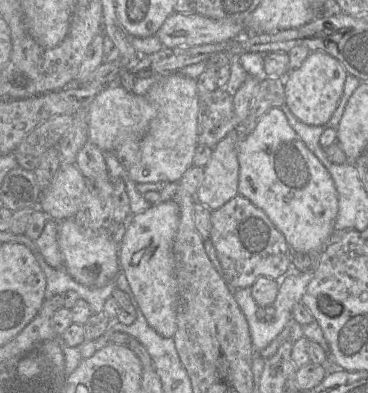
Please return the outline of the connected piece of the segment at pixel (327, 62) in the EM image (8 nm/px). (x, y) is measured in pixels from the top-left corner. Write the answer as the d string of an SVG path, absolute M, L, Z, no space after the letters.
M325 51L311 52L303 64L285 77L285 103L301 122L321 126L334 114L344 92L347 71L343 65Z

